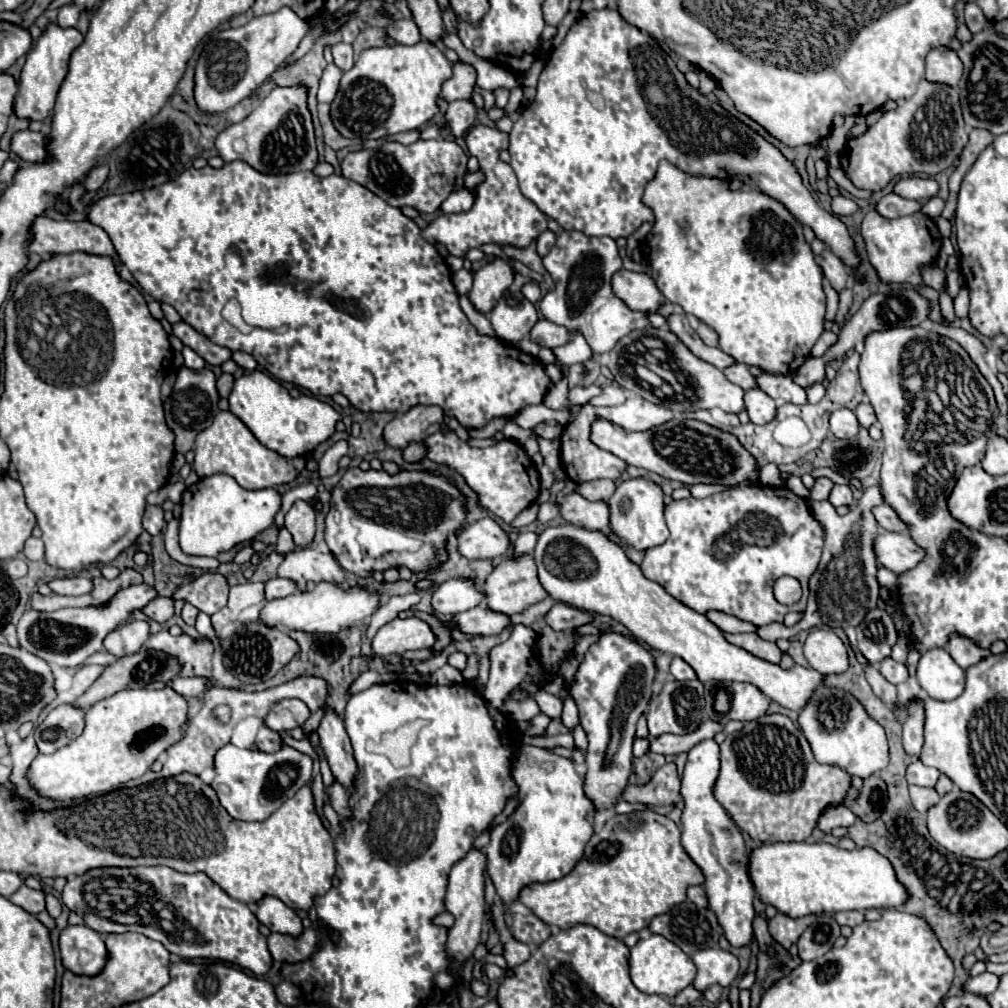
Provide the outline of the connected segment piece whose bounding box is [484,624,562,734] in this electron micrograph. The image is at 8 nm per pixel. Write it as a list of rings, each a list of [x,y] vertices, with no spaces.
[[[514,624],[510,638],[490,650],[490,662],[492,662],[492,666],[490,666],[490,678],[488,678],[488,684],[486,684],[486,690],[484,690],[484,702],[486,702],[486,708],[490,710],[490,718],[494,720],[494,726],[498,726],[500,734],[506,730],[506,718],[502,716],[502,700],[528,674],[532,674],[534,680],[536,680],[536,684],[542,684],[542,688],[546,692],[556,694],[556,696],[560,694],[560,688],[562,688],[562,678],[560,676],[552,676],[550,682],[540,682],[542,672],[540,672],[540,666],[538,666],[538,662],[534,660],[534,656],[530,652],[532,646],[534,646],[534,636],[536,636],[536,632],[530,626],[526,626],[526,624]]]

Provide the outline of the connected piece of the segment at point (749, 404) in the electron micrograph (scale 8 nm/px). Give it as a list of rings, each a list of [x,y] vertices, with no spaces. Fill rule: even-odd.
[[[760,388],[748,390],[744,400],[746,400],[746,410],[750,414],[750,420],[754,424],[766,424],[766,422],[774,420],[774,416],[776,416],[776,402],[766,392],[762,392]]]

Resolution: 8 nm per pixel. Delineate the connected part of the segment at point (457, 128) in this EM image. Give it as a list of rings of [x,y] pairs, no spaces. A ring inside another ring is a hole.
[[[454,100],[446,112],[446,130],[458,138],[468,132],[476,120],[476,104],[472,100]]]

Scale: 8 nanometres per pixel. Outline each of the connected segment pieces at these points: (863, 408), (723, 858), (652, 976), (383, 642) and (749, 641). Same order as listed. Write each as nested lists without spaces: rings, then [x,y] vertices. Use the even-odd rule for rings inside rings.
[[[862,402],[862,404],[856,408],[856,416],[858,416],[858,422],[860,422],[864,428],[870,428],[870,426],[876,422],[874,408],[872,408],[868,402]]]
[[[702,740],[688,752],[688,760],[682,774],[680,796],[684,800],[682,810],[682,846],[688,856],[702,868],[706,882],[706,894],[710,910],[718,916],[724,936],[732,946],[746,946],[752,940],[752,920],[754,920],[754,884],[748,874],[750,854],[744,844],[742,830],[730,820],[724,806],[714,798],[714,782],[718,780],[720,754],[714,740]]]
[[[646,934],[630,948],[630,978],[634,986],[646,994],[658,994],[674,998],[680,990],[692,984],[696,976],[696,966],[688,954],[684,954],[674,942],[662,938],[660,934]]]
[[[396,618],[388,624],[384,624],[376,636],[372,638],[372,652],[376,656],[390,656],[390,654],[402,654],[406,650],[422,650],[432,648],[436,642],[432,628],[418,620],[418,618]]]
[[[724,634],[724,638],[730,644],[740,646],[740,648],[748,650],[750,654],[754,654],[762,660],[768,660],[768,662],[774,662],[774,664],[780,662],[780,654],[782,654],[780,648],[774,642],[762,640],[758,634]]]

